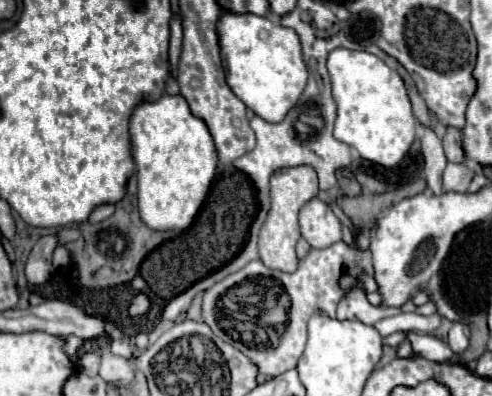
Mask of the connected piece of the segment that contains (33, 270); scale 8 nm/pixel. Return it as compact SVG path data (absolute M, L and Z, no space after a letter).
M45 235L31 249L29 261L25 265L25 273L27 273L27 279L31 285L43 285L49 281L49 277L53 273L51 255L53 255L55 247L57 247L57 235Z

